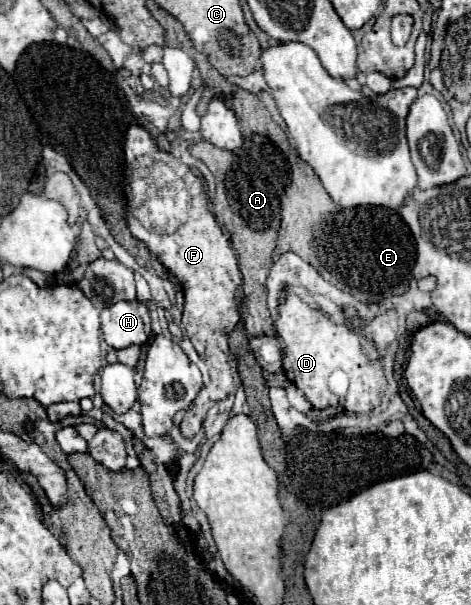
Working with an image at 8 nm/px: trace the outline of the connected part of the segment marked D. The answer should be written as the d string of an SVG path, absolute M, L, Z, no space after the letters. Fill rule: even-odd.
M286 293L276 311L278 317L274 319L274 327L284 341L284 373L288 381L306 395L306 399L312 403L312 409L324 411L344 403L346 411L370 413L380 405L382 393L386 391L386 373L382 365L370 361L368 353L364 353L360 337L370 337L378 351L384 351L388 345L392 345L398 335L398 315L394 309L370 319L368 327L362 325L358 317L348 317L344 323L334 323L322 309L310 307L296 293Z

